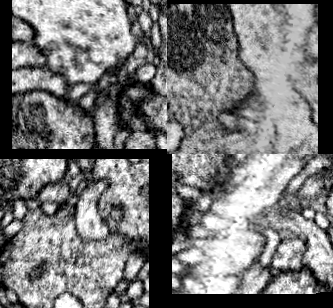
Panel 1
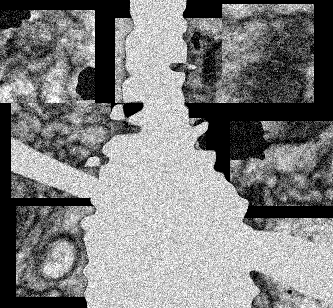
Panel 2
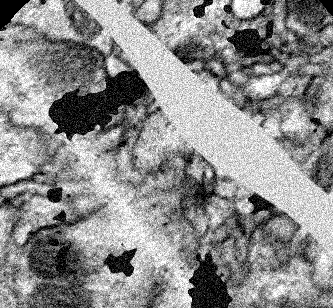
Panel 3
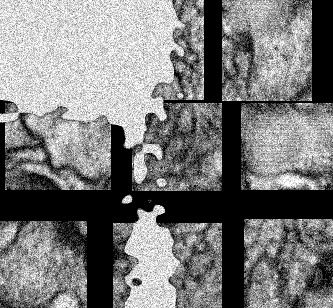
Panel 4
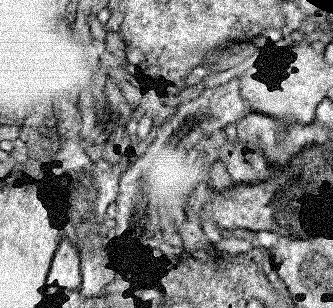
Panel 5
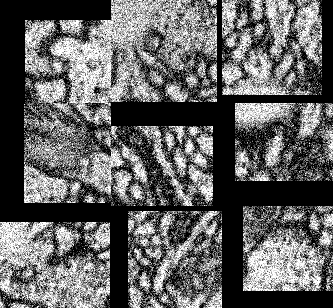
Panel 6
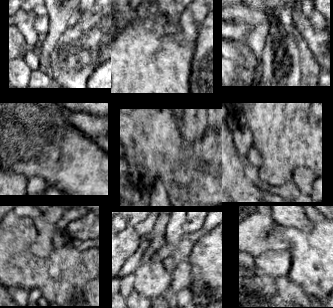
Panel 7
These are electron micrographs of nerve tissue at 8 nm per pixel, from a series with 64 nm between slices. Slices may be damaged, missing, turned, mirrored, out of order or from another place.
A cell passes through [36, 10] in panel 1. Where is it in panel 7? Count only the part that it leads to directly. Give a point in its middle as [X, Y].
[330, 259]

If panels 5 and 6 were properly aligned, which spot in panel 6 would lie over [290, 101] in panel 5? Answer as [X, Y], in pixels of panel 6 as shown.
[93, 95]

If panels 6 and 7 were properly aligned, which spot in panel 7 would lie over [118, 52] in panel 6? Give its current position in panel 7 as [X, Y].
[222, 171]

